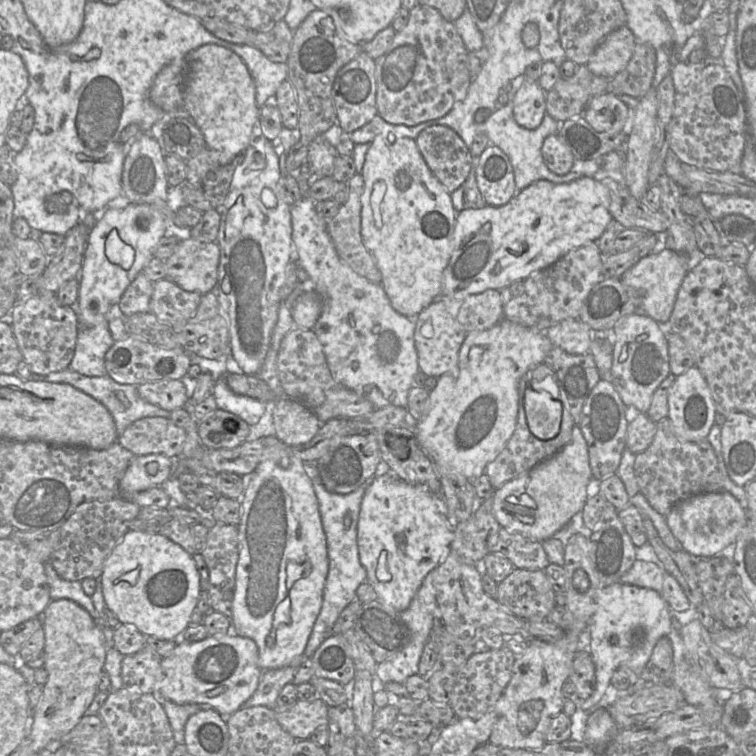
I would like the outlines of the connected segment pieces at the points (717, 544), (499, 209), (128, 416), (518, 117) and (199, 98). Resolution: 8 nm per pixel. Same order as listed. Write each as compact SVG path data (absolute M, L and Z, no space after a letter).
M722 490L687 497L675 504L665 518L683 550L694 557L712 557L736 543L747 523L748 512L731 493Z
M593 176L569 183L538 180L517 192L505 205L463 209L456 214L453 250L443 273L440 297L448 299L450 306L459 306L469 295L509 287L513 282L551 266L569 251L595 242L612 219L608 190Z
M67 368L62 371L53 372L47 375L33 374L30 377L33 381L46 381L54 383L66 383L76 389L91 396L101 404L103 404L113 417L117 437L119 437L125 429L134 421L145 417L164 417L169 418L170 412L153 405L142 399L137 391L137 386L130 384L119 384L107 375L101 377L85 376L76 371Z
M521 78L513 100L513 116L518 125L533 130L540 126L546 113L546 92L538 84Z
M204 44L193 50L187 56L183 109L202 132L208 148L233 155L246 149L251 143L254 126L259 122L260 108L256 104L254 80L243 60L232 50L216 44Z

